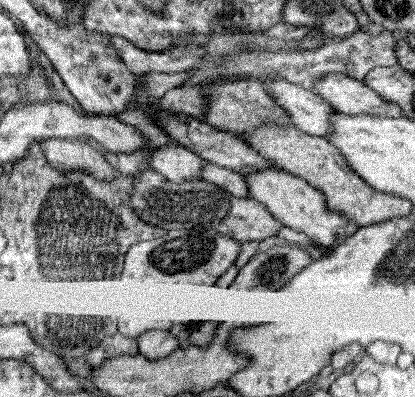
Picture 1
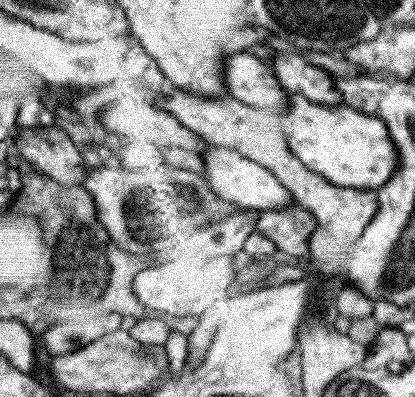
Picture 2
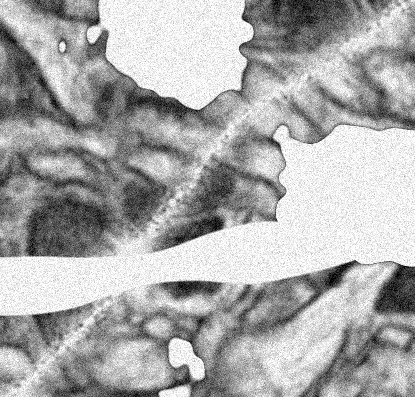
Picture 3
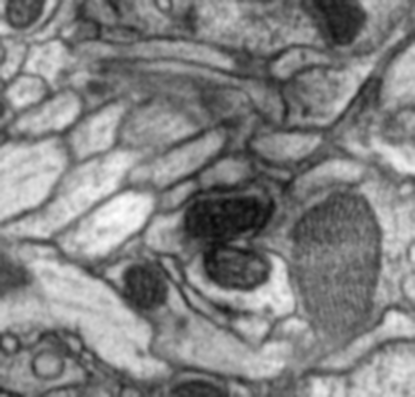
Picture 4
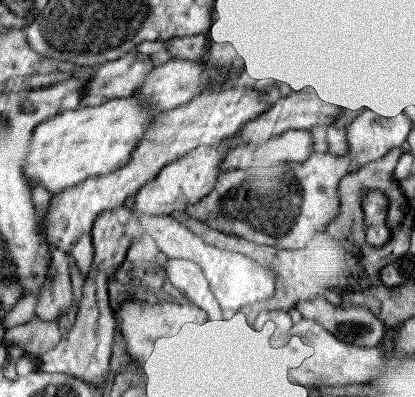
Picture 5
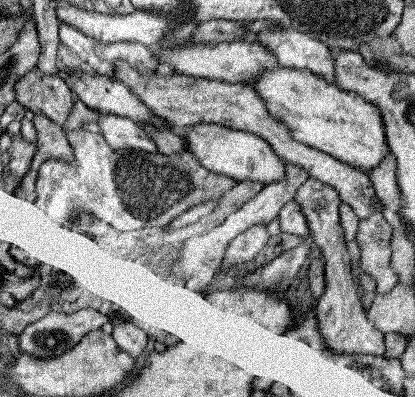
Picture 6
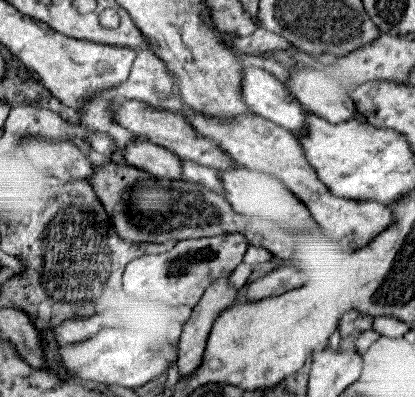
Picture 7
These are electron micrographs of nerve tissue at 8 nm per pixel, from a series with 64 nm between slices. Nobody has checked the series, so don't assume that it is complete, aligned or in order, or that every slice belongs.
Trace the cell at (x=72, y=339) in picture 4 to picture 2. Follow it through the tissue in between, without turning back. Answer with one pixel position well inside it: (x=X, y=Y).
(x=352, y=304)

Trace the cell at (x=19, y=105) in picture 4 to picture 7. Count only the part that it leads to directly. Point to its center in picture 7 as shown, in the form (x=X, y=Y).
(x=389, y=105)

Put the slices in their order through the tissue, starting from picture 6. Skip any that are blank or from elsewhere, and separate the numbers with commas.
6, 5, 2, 7, 3, 1, 4

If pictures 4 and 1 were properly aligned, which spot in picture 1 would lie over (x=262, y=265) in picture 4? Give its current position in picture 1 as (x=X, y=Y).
(x=153, y=253)

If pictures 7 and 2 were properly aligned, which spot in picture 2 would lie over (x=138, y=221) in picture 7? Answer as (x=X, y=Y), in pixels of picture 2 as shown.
(x=145, y=228)

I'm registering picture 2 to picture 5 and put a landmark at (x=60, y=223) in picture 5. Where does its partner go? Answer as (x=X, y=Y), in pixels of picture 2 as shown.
(x=350, y=215)

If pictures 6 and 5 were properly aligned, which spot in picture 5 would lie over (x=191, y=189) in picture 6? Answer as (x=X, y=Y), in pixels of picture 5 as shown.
(x=233, y=207)

